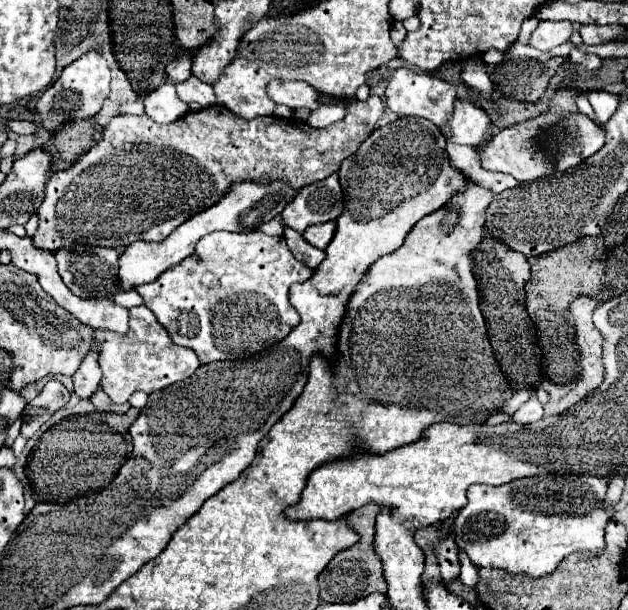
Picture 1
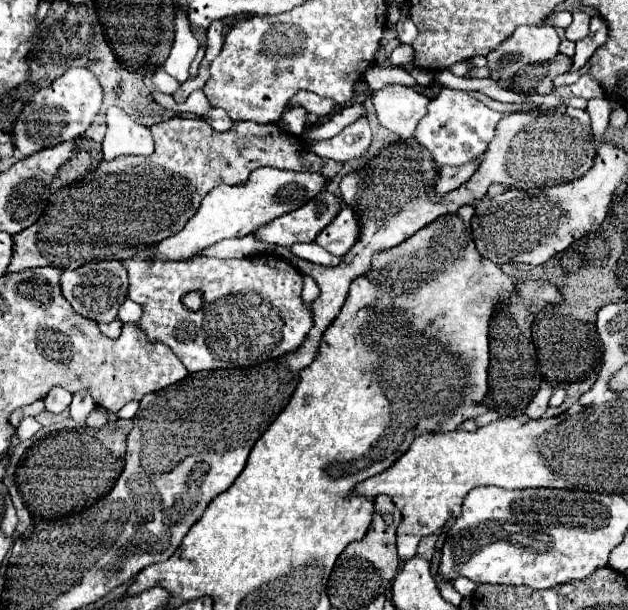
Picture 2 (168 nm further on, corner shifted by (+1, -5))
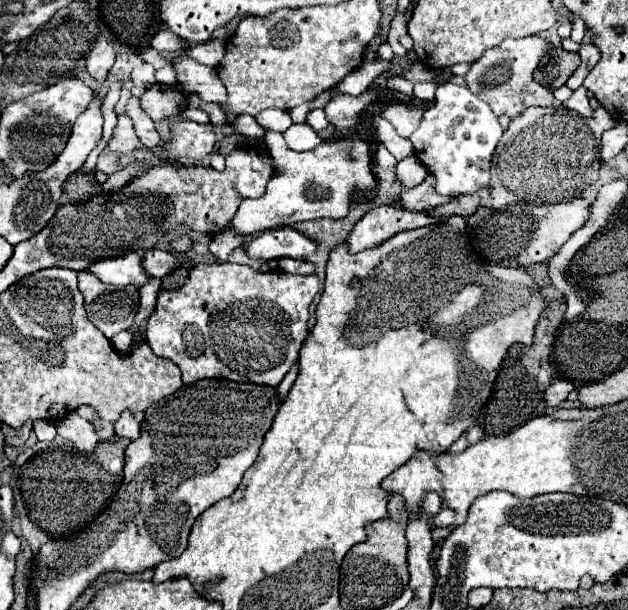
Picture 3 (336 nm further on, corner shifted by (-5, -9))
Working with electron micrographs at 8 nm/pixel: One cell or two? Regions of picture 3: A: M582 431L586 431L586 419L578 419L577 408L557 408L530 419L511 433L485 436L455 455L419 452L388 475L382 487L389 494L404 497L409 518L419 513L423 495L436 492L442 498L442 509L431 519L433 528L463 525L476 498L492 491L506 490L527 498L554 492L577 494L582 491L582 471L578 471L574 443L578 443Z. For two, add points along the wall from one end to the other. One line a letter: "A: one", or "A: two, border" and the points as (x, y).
A: one

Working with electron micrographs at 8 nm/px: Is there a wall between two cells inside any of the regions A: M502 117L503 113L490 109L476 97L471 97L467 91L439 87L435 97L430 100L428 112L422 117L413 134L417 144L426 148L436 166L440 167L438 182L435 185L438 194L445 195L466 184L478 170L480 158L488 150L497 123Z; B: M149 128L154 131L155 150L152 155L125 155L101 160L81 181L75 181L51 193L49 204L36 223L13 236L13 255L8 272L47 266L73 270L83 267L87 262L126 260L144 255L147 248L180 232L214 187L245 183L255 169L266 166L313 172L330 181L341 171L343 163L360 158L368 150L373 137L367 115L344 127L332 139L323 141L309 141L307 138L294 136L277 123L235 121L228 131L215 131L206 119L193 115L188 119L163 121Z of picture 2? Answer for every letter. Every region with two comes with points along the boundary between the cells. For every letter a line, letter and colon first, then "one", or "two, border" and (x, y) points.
A: two, border (479, 159), (475, 157), (461, 165), (442, 165), (440, 167)
B: two, border (304, 139), (303, 141), (307, 148), (320, 156), (332, 158), (342, 163)

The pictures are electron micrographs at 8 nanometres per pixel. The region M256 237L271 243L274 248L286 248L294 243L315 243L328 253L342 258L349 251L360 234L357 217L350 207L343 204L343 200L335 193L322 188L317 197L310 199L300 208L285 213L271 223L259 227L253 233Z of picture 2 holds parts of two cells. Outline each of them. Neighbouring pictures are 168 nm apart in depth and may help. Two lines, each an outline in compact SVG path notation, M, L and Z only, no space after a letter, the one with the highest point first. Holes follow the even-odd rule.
M322 188L317 197L264 227L259 227L253 234L266 243L271 243L274 248L286 248L294 243L309 244L320 231L332 223L343 206L343 200L339 196Z
M344 205L340 214L323 231L320 231L313 243L328 253L342 258L349 251L349 247L352 247L359 234L357 217L350 207Z

